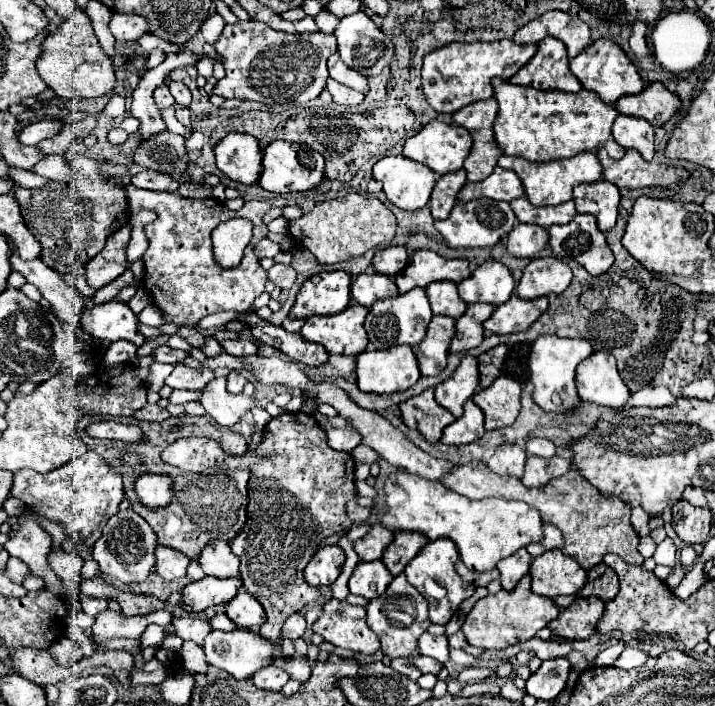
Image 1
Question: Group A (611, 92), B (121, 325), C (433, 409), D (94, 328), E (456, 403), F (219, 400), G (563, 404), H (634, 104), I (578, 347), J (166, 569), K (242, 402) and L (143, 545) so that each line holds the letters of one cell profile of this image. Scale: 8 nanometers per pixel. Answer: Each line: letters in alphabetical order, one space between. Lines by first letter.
A
B D
C
E
F K
G I
H
J
L

